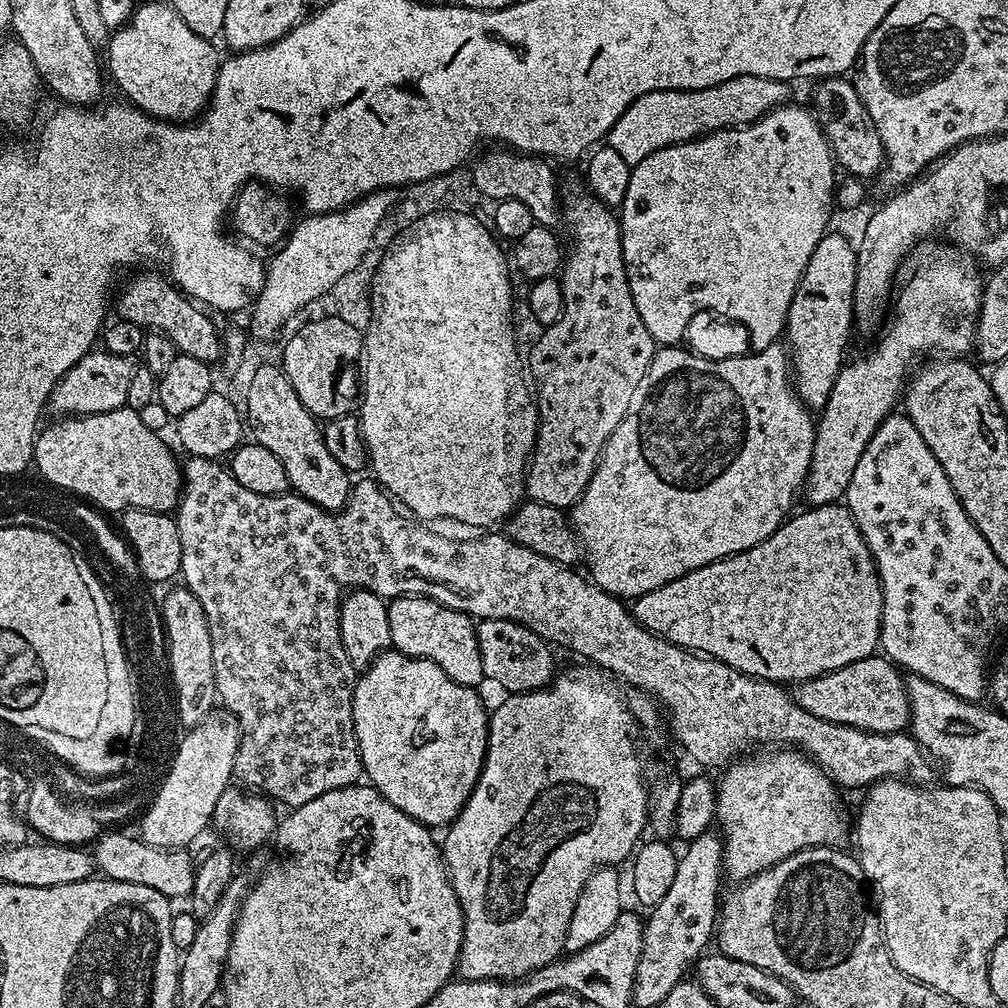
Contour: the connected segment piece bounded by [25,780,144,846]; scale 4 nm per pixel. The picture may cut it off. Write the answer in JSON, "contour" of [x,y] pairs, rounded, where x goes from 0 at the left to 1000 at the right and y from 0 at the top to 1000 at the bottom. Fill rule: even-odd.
{"contour":[[[36,776],[36,779],[28,782],[28,794],[26,796],[27,818],[39,823],[45,834],[53,837],[73,837],[81,839],[85,835],[94,834],[105,822],[117,819],[119,815],[125,814],[129,810],[136,808],[142,803],[143,795],[137,788],[131,788],[119,792],[113,796],[103,798],[75,798],[71,794],[63,794],[58,796],[52,790],[51,784],[44,776]],[[115,816],[115,817],[113,817]]]}

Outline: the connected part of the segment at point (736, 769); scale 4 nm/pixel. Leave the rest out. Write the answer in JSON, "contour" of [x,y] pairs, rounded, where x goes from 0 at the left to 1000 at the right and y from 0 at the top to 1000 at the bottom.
{"contour":[[[774,742],[766,748],[756,748],[750,752],[742,754],[735,753],[734,755],[725,757],[718,765],[720,765],[715,774],[712,774],[710,785],[710,815],[715,819],[714,823],[718,835],[718,863],[724,870],[728,871],[727,874],[737,875],[745,872],[747,867],[757,865],[762,861],[766,861],[772,854],[779,853],[781,850],[794,845],[796,842],[809,841],[809,840],[824,840],[832,838],[833,833],[837,829],[837,808],[835,800],[831,794],[830,779],[826,776],[825,772],[817,765],[813,758],[809,757],[805,751],[799,750],[796,746],[788,742]]]}

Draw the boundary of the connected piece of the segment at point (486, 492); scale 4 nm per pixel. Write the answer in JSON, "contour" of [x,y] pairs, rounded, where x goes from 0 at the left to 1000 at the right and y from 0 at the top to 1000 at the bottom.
{"contour":[[[439,209],[423,212],[421,215],[415,216],[409,222],[404,223],[396,232],[390,234],[388,241],[381,248],[381,254],[377,258],[373,271],[370,274],[369,284],[369,314],[366,323],[359,329],[361,335],[361,347],[359,350],[359,388],[355,394],[355,412],[357,414],[357,426],[361,432],[361,443],[363,445],[363,456],[369,460],[368,471],[374,480],[385,489],[386,492],[392,494],[410,513],[416,514],[421,518],[429,518],[425,516],[453,516],[456,520],[465,520],[468,524],[476,524],[472,526],[484,526],[487,520],[503,517],[504,513],[512,507],[514,501],[521,495],[522,485],[520,483],[520,473],[524,463],[524,457],[528,450],[528,444],[532,441],[532,428],[536,422],[536,410],[532,407],[532,398],[530,396],[529,386],[526,384],[525,378],[522,376],[522,365],[518,360],[518,349],[512,346],[512,333],[508,330],[508,274],[506,262],[501,257],[502,250],[495,246],[495,241],[488,242],[490,239],[490,230],[483,221],[480,222],[472,214],[467,214],[467,209],[449,210]]]}

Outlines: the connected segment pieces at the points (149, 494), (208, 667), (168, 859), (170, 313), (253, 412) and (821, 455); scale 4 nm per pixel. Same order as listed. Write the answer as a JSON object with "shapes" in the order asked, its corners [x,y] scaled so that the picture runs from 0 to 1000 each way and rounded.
{"shapes":[[[[126,403],[92,413],[68,413],[53,416],[53,421],[39,426],[34,445],[34,464],[43,475],[56,476],[58,482],[75,484],[104,509],[118,510],[124,504],[170,509],[179,499],[181,460],[163,441],[163,433],[145,425],[138,408]]],[[[176,581],[163,591],[163,599],[158,600],[162,614],[162,625],[165,632],[165,654],[171,662],[170,682],[174,687],[175,703],[178,706],[178,717],[184,723],[191,722],[210,708],[215,701],[216,691],[212,677],[212,653],[208,637],[208,621],[200,597],[192,593],[188,583]]],[[[121,823],[104,824],[94,834],[93,857],[100,870],[117,875],[133,875],[137,879],[149,879],[149,883],[157,883],[157,887],[168,891],[186,890],[189,886],[194,863],[192,853],[186,849],[186,844],[175,839],[149,839],[142,831],[126,829],[125,826],[117,824]]],[[[143,272],[135,275],[121,291],[113,308],[118,316],[141,322],[144,326],[160,329],[170,336],[176,350],[196,355],[196,359],[213,362],[222,352],[222,337],[216,329],[209,313],[188,295],[184,294],[168,277],[163,278],[151,273]]],[[[277,360],[255,363],[254,370],[251,371],[250,378],[246,381],[244,421],[248,426],[249,436],[255,440],[264,442],[264,446],[268,446],[268,450],[272,450],[272,454],[276,454],[280,458],[280,462],[284,466],[286,483],[293,491],[312,498],[324,508],[334,509],[340,505],[350,482],[347,470],[328,452],[327,446],[323,446],[318,422],[313,414],[308,411],[308,407],[304,407],[304,403],[300,403],[300,395],[296,395],[296,391],[292,391],[292,383],[288,383],[288,375],[284,375],[282,366]]],[[[917,240],[908,247],[903,258],[903,262],[906,262],[905,275],[894,286],[892,283],[887,294],[887,305],[875,328],[868,334],[869,342],[859,346],[854,353],[849,353],[846,357],[844,354],[838,360],[823,387],[823,395],[819,403],[813,410],[810,417],[808,450],[804,458],[802,476],[798,479],[796,489],[797,495],[803,496],[801,498],[803,501],[828,500],[840,493],[843,474],[847,474],[847,465],[855,454],[855,446],[859,446],[863,435],[867,435],[867,427],[871,427],[871,423],[879,414],[886,412],[888,405],[885,404],[888,401],[890,404],[894,400],[903,366],[910,358],[922,351],[932,349],[955,354],[968,344],[968,324],[974,304],[977,279],[974,270],[972,274],[973,263],[965,255],[964,259],[958,251],[951,250],[948,246],[939,246],[937,242],[925,241],[929,240]]]]}

